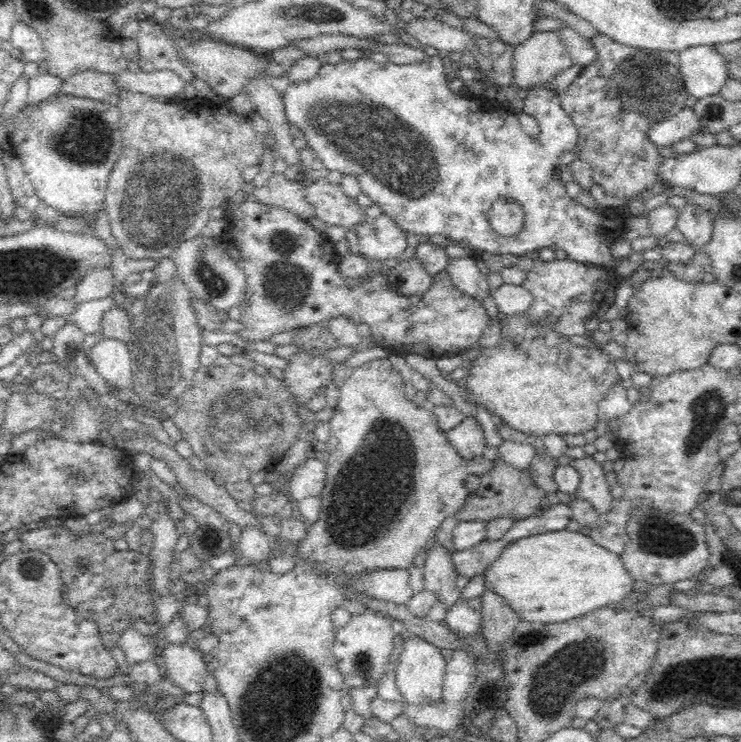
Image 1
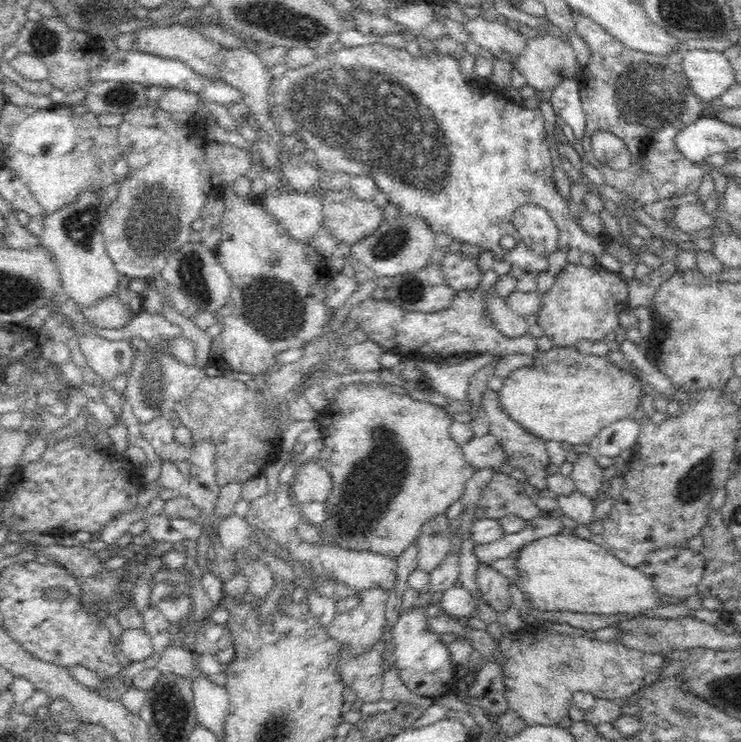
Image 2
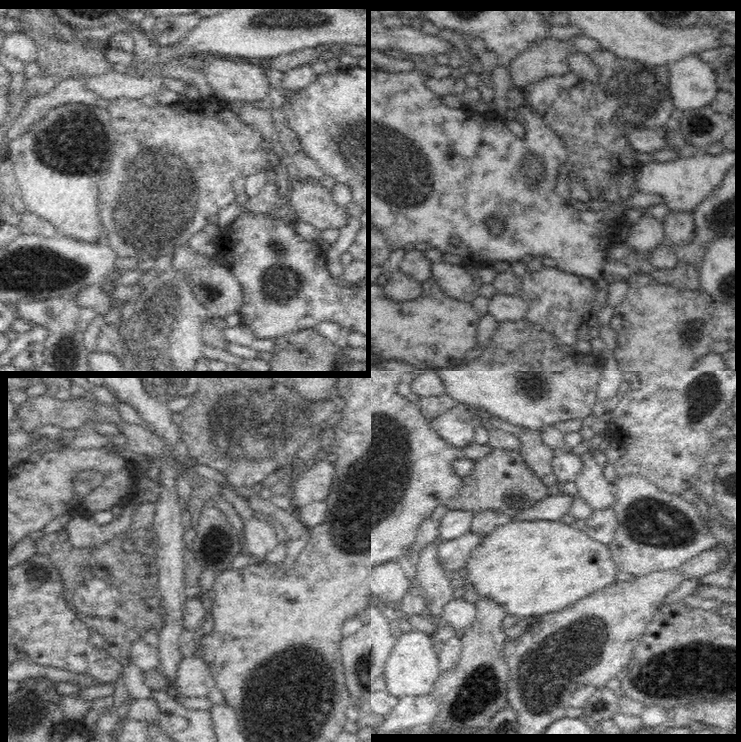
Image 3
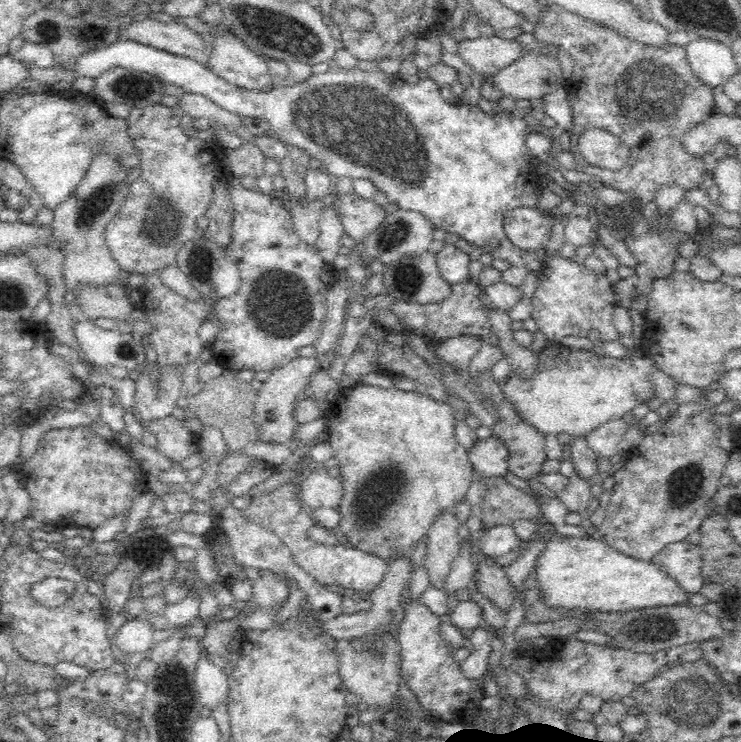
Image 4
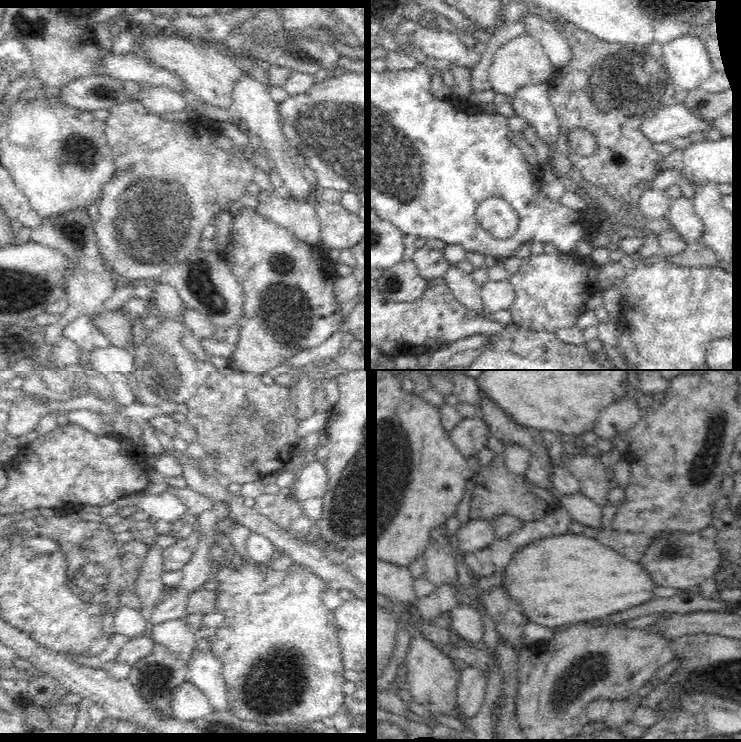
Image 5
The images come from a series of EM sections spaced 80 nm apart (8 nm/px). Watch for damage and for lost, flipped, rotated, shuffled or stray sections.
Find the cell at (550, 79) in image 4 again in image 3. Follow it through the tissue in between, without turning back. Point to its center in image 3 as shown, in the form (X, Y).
(547, 59)

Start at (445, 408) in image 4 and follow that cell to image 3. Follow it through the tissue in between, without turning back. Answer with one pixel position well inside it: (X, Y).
(276, 649)

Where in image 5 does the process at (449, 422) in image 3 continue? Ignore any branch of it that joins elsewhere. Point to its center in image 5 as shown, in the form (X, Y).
(472, 436)

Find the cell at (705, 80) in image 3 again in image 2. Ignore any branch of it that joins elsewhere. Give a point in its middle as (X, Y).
(710, 72)

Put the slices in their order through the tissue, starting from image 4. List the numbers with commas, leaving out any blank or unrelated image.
4, 2, 5, 1, 3

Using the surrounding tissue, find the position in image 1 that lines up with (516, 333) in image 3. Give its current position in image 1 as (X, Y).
(523, 322)

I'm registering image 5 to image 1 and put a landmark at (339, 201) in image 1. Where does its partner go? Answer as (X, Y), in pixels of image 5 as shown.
(336, 217)

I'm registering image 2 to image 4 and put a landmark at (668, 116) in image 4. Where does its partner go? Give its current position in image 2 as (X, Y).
(670, 122)

